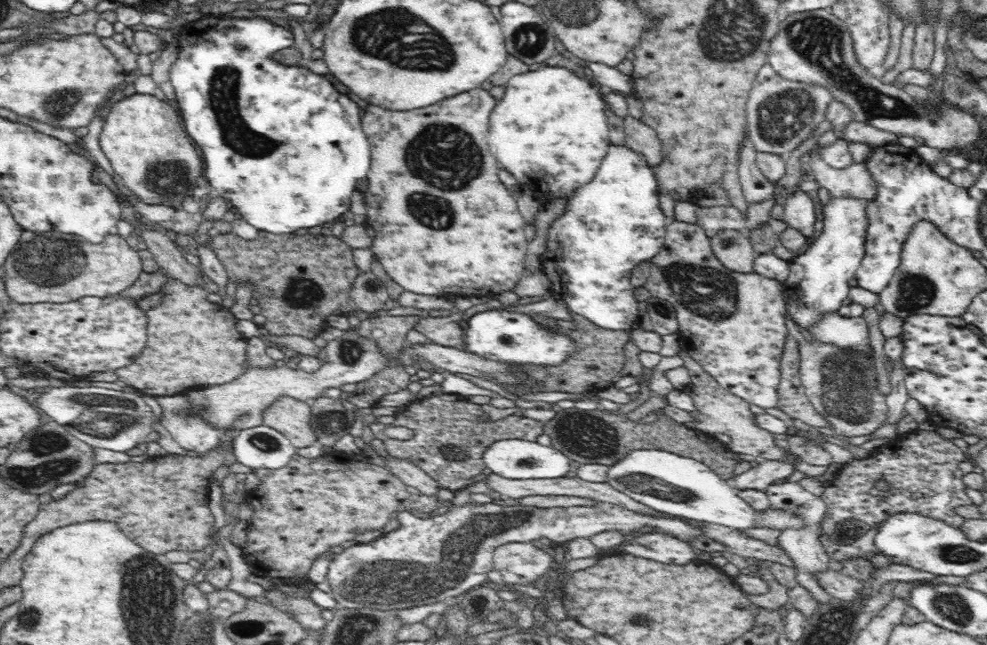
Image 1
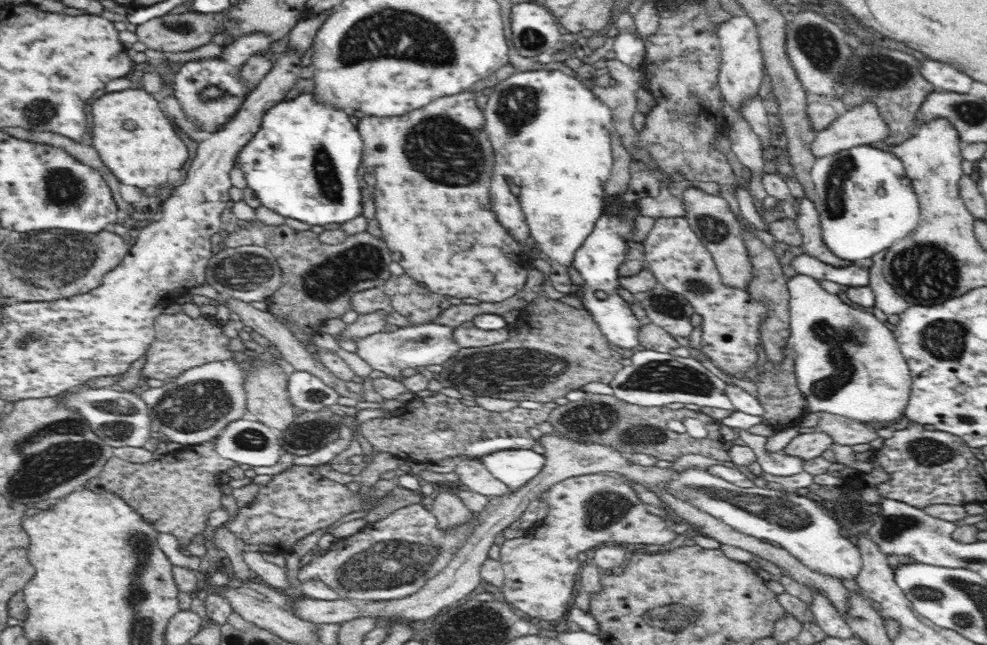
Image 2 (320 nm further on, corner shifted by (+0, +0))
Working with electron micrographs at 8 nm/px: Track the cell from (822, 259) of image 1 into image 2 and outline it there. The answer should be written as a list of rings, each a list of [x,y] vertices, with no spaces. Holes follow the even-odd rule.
[[[870,145],[849,148],[816,159],[811,177],[815,186],[812,202],[820,215],[822,239],[826,247],[839,259],[856,262],[856,260],[872,258],[874,254],[890,248],[897,240],[910,234],[918,224],[920,218],[918,195],[906,175],[904,163],[893,153]]]

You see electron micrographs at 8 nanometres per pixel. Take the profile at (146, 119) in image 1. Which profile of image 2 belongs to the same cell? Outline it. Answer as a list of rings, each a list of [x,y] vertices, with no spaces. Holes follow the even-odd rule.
[[[144,89],[108,92],[92,104],[92,144],[112,174],[130,186],[148,188],[168,182],[172,170],[182,168],[188,150],[178,138],[172,122],[162,114],[160,104]]]

